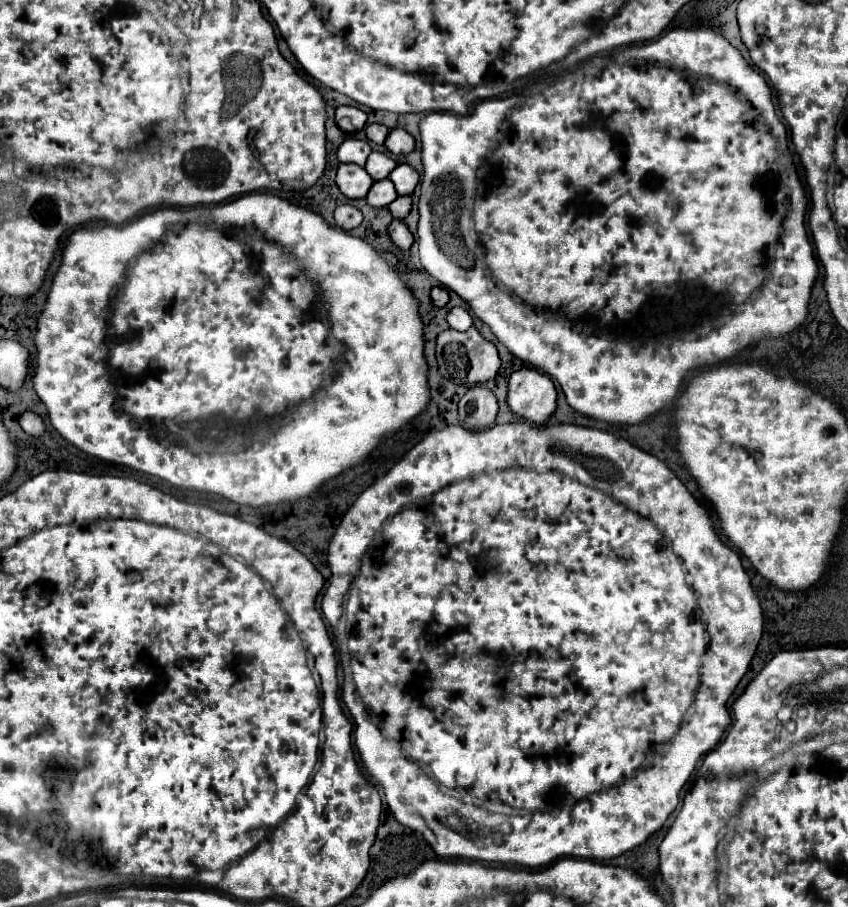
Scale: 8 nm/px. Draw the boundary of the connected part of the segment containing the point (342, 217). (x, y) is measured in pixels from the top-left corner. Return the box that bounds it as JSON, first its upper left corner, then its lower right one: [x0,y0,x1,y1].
[335,204,363,230]

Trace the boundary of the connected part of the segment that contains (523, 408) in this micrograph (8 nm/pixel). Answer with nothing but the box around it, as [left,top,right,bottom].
[507,368,557,422]

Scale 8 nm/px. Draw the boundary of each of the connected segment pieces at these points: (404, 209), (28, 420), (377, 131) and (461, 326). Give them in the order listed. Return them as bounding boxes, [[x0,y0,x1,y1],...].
[[389,196,411,218],[19,410,45,436],[365,124,389,144],[447,306,473,332]]

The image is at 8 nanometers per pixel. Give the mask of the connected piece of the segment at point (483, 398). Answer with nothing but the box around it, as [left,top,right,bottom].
[459,384,497,430]

